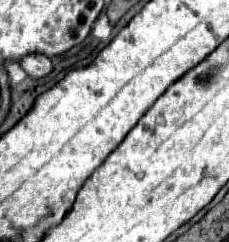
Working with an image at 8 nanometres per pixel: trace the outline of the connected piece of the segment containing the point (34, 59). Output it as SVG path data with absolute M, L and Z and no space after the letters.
M39 53L23 57L21 59L21 67L27 71L27 75L31 79L43 79L43 77L47 77L53 71L51 59L45 57L45 55L39 55Z

